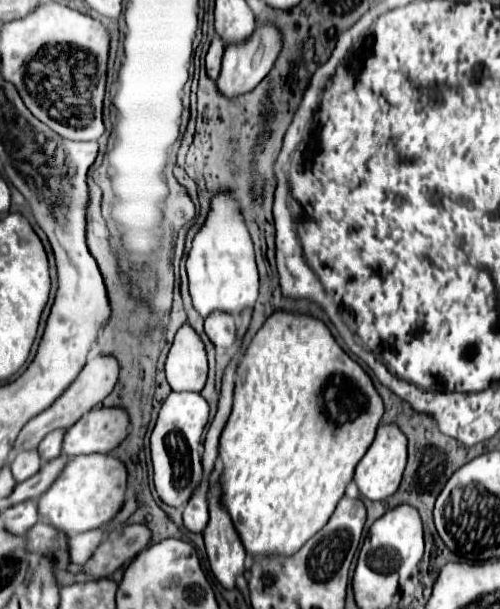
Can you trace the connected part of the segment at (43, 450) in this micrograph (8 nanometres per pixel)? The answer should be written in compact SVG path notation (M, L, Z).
M64 430L60 432L50 432L38 446L38 454L42 458L42 462L50 462L54 458L60 456L60 444L62 444L62 436L64 436Z

